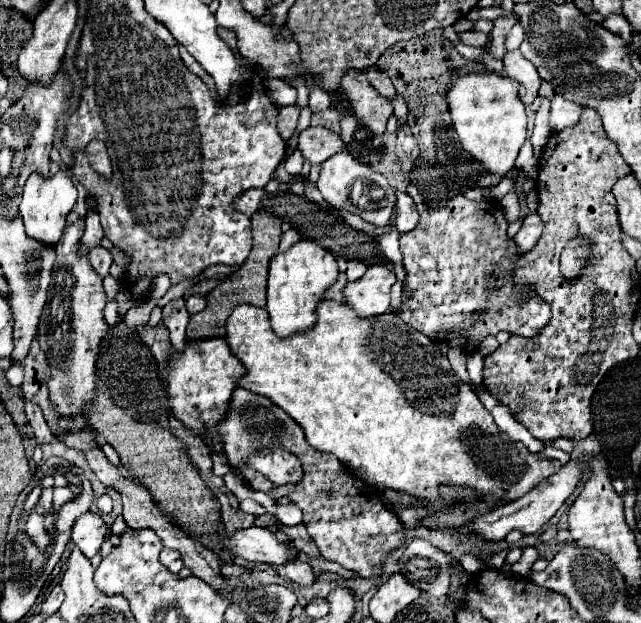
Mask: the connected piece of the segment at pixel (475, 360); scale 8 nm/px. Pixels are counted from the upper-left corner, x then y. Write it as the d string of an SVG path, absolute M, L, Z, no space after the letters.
M471 354L467 358L467 372L471 384L481 384L481 372L483 372L483 356L481 354Z

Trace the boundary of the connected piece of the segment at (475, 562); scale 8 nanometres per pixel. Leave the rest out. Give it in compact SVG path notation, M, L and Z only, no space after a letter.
M465 554L465 556L461 558L461 566L463 566L463 570L469 572L469 574L477 574L477 572L483 570L483 562L481 562L479 558L471 556L471 554Z

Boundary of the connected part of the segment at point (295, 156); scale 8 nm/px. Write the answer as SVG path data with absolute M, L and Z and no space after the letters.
M295 150L283 164L285 164L285 170L291 174L291 176L297 176L297 174L301 174L301 168L303 168L303 156L301 156L301 152L299 150Z

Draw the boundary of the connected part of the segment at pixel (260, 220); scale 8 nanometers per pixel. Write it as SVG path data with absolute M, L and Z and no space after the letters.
M257 212L251 218L253 222L253 250L245 264L231 274L223 284L219 284L211 294L207 294L207 308L189 320L187 328L187 340L207 340L207 338L225 338L225 322L231 316L231 312L239 304L253 304L257 308L265 308L265 292L267 292L267 272L269 272L269 260L279 252L279 240L281 240L281 220L277 216Z

